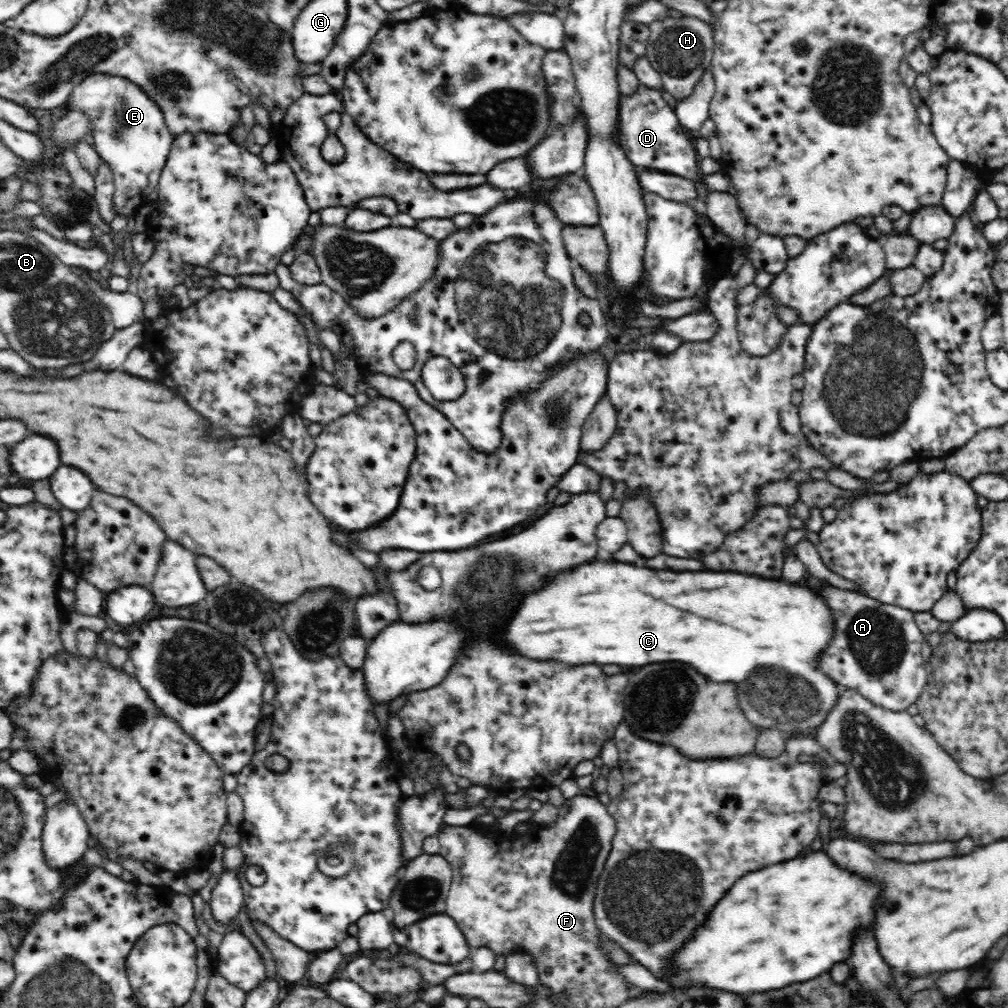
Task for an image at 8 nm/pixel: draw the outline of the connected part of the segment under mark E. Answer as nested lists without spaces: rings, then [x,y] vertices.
[[[104,73],[87,76],[82,82],[74,84],[71,95],[74,111],[85,112],[90,117],[93,147],[113,172],[115,192],[112,213],[128,218],[157,187],[172,148],[173,138],[163,112],[142,88],[121,76]]]

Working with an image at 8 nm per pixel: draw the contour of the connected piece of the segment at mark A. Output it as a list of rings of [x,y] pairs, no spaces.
[[[822,583],[814,589],[828,604],[832,614],[832,640],[828,652],[820,656],[818,667],[841,688],[857,690],[866,700],[892,712],[902,712],[915,704],[927,680],[920,653],[924,633],[915,621],[915,611],[884,604],[863,591],[850,592]]]

